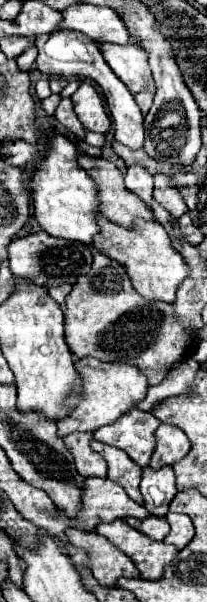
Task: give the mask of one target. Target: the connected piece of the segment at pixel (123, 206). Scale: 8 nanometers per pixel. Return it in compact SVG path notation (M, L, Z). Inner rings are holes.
M79 154L77 160L79 166L95 180L99 192L99 212L105 218L115 224L123 224L125 228L131 228L137 216L153 220L153 212L143 204L143 200L139 200L133 192L127 192L123 186L123 172L115 164L87 154Z

